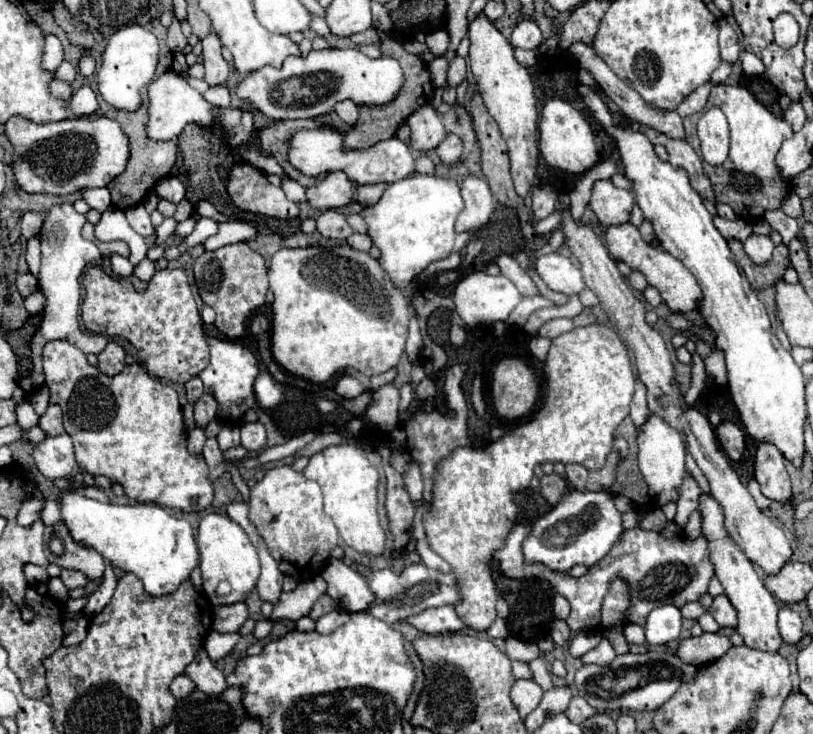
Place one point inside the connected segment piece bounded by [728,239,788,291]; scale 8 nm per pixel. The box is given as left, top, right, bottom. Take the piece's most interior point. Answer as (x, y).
(761, 277)

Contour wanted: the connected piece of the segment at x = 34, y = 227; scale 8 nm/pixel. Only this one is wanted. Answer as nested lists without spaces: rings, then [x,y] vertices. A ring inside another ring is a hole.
[[[32,211],[24,213],[24,217],[22,217],[22,235],[24,235],[24,239],[36,237],[40,233],[40,229],[42,229],[42,215],[32,213]]]

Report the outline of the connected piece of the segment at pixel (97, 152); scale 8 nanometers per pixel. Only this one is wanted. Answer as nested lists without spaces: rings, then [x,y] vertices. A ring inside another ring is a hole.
[[[14,115],[6,121],[4,133],[14,147],[14,177],[20,179],[26,193],[70,195],[86,187],[106,187],[130,159],[128,135],[118,121],[108,117],[76,117],[38,125]]]

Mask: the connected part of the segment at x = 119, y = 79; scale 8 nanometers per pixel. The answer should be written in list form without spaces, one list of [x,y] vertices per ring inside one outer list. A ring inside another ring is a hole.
[[[130,25],[110,35],[102,65],[98,71],[98,91],[102,99],[124,111],[138,111],[142,105],[142,91],[150,85],[158,63],[158,39],[142,25]]]

